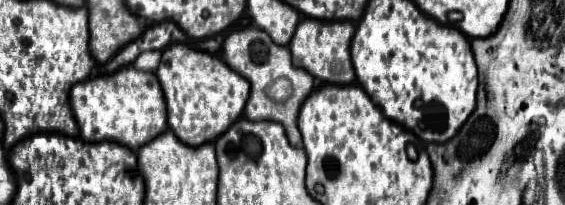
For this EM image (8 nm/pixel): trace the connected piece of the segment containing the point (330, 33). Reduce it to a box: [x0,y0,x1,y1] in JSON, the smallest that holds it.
[288,17,356,83]

